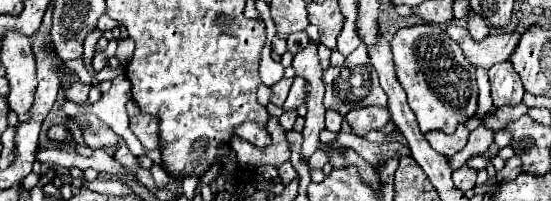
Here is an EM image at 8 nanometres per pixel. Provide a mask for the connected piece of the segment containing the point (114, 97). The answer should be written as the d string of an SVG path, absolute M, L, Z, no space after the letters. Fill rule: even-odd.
M119 74L117 78L113 78L113 86L107 94L101 96L99 102L89 104L89 106L81 106L72 101L65 101L61 105L62 111L69 116L81 113L93 114L99 120L103 120L115 134L123 136L128 148L133 155L146 155L153 160L154 163L162 166L161 153L159 150L148 150L136 139L136 136L129 130L129 116L125 112L125 104L131 100L131 82L127 82L125 74Z

